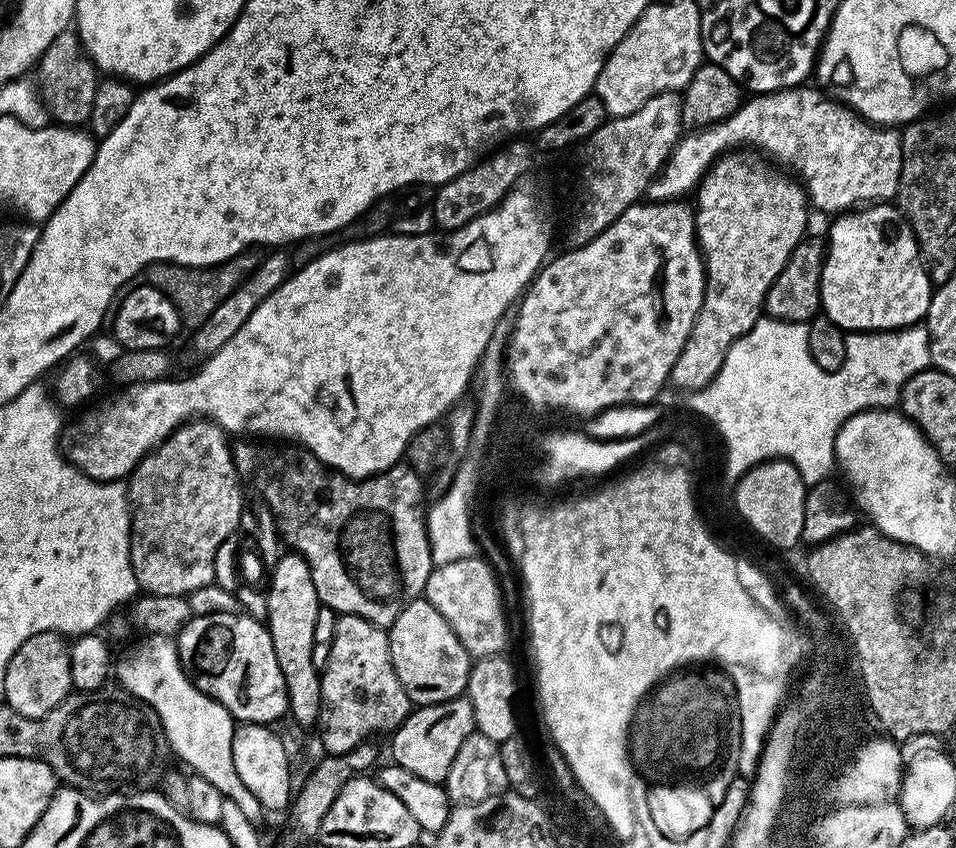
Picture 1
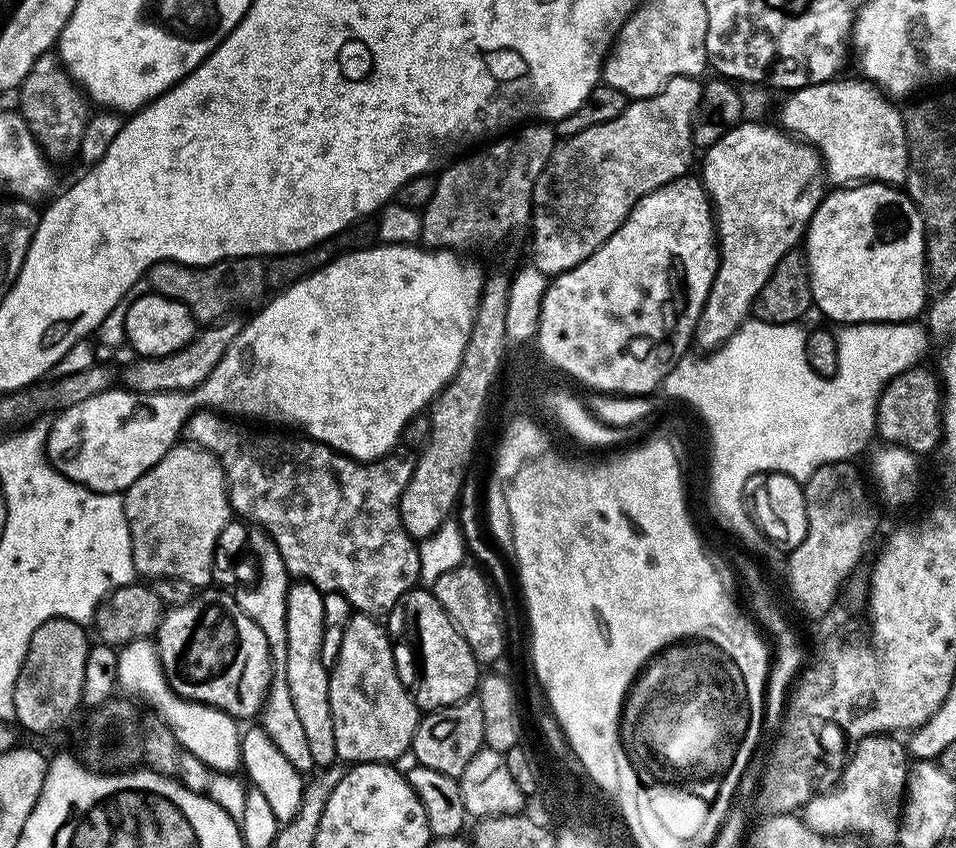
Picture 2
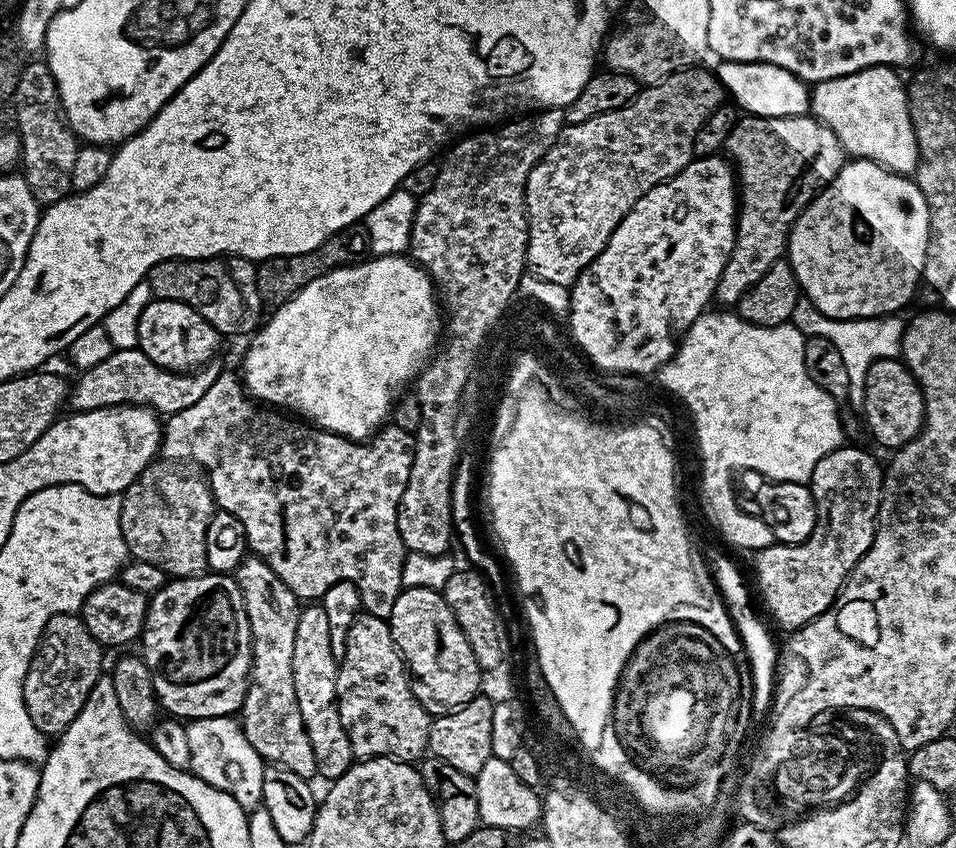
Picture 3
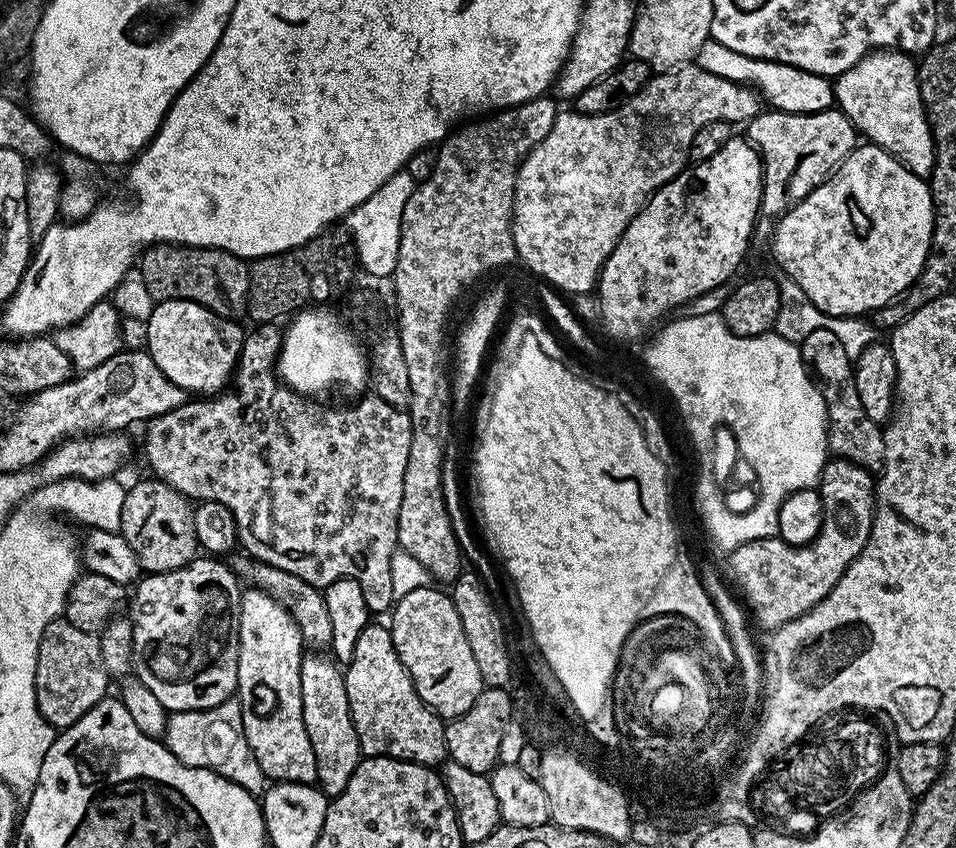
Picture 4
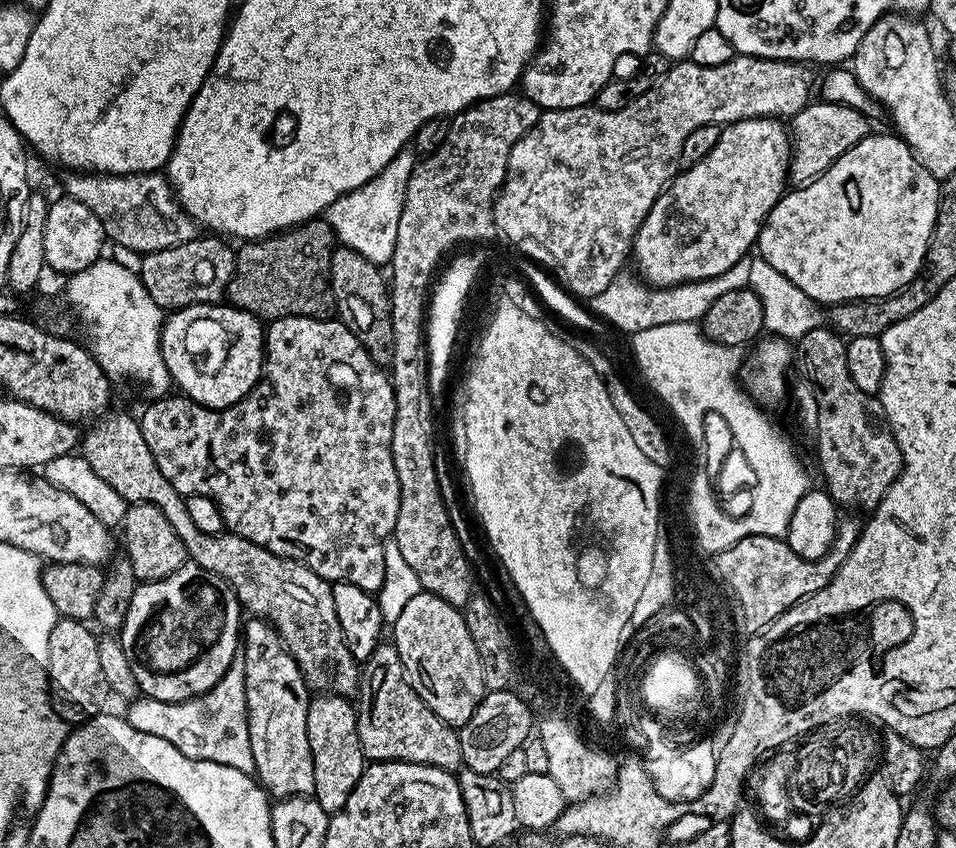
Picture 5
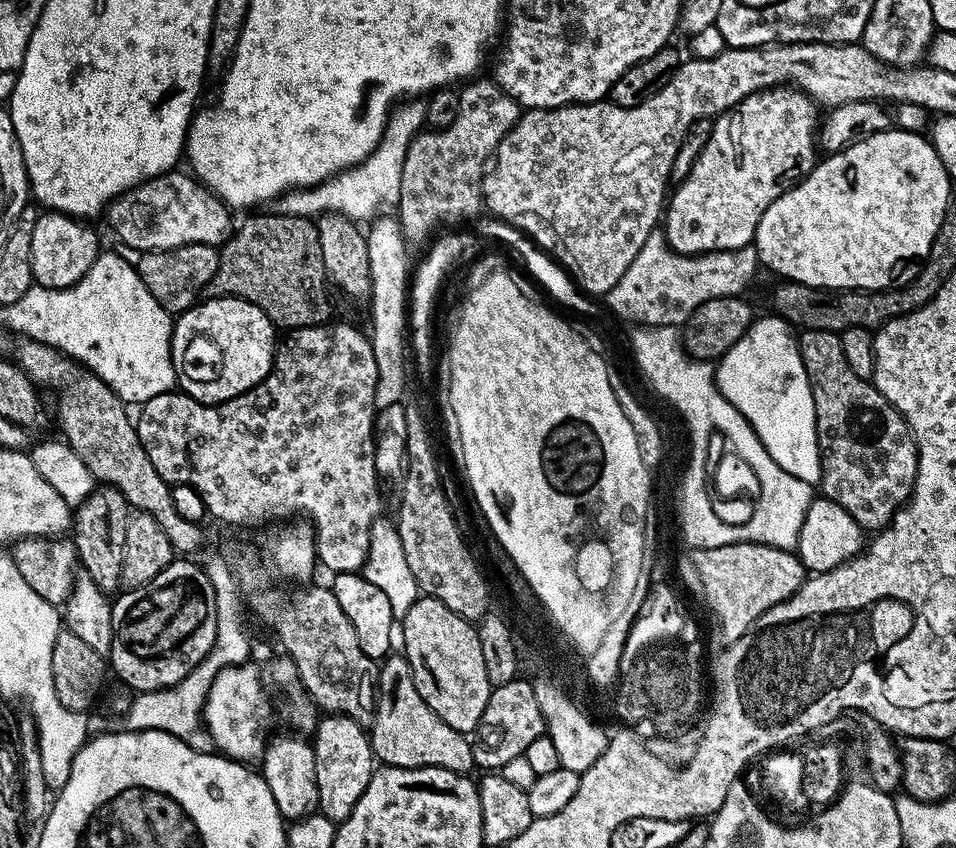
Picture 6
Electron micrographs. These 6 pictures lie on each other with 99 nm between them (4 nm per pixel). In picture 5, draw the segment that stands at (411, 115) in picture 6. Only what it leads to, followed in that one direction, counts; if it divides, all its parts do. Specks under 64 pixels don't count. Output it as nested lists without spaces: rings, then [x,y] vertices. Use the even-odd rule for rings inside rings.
[[[411,147],[403,148],[370,182],[346,193],[328,207],[326,219],[336,232],[337,241],[343,247],[362,254],[378,266],[389,263],[394,254],[394,238],[398,238],[398,218],[402,214],[402,202],[406,198],[406,186],[410,174],[416,168],[418,156]]]

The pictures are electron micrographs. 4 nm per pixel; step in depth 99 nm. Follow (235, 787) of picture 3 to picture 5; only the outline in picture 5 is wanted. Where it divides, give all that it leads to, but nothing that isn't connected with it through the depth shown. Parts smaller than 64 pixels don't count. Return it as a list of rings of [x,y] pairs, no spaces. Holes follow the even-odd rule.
[[[243,651],[231,658],[226,674],[209,692],[192,696],[178,703],[166,703],[160,699],[137,697],[128,705],[124,717],[136,730],[163,738],[188,758],[218,762],[232,769],[255,773],[254,756],[250,749],[248,707],[246,706],[246,666]]]

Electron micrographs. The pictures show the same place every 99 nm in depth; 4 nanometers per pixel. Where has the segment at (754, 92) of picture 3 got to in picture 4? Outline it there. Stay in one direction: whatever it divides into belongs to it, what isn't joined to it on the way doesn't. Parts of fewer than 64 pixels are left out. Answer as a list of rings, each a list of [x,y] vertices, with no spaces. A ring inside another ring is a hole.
[[[711,38],[699,48],[694,62],[707,73],[753,87],[775,111],[818,113],[835,105],[835,87],[829,77],[816,75],[812,71],[804,71],[789,64],[774,63],[773,60],[752,59],[749,55],[740,54]]]

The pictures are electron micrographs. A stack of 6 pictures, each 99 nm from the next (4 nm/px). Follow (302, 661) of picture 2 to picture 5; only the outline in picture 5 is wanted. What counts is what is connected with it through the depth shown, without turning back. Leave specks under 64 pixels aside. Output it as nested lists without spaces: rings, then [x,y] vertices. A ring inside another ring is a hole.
[[[316,694],[309,699],[306,734],[310,738],[310,754],[314,758],[314,790],[312,796],[322,810],[334,813],[346,806],[346,798],[358,786],[366,767],[366,757],[356,725],[356,708],[347,696]]]

